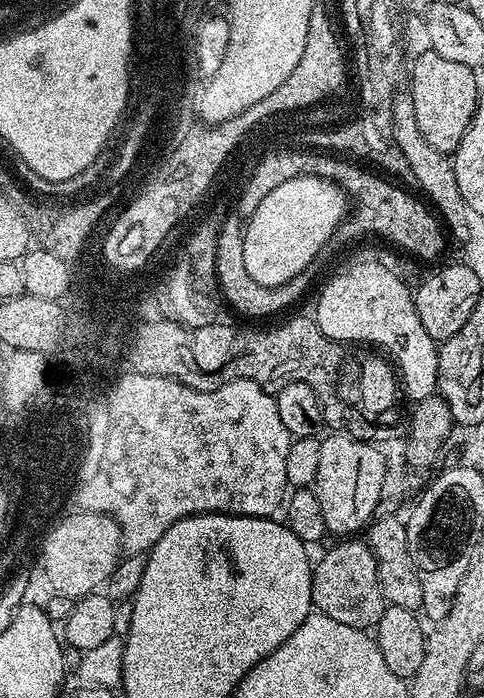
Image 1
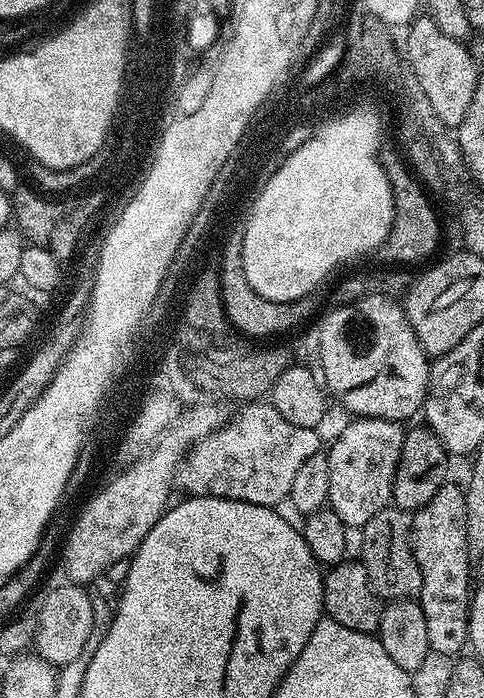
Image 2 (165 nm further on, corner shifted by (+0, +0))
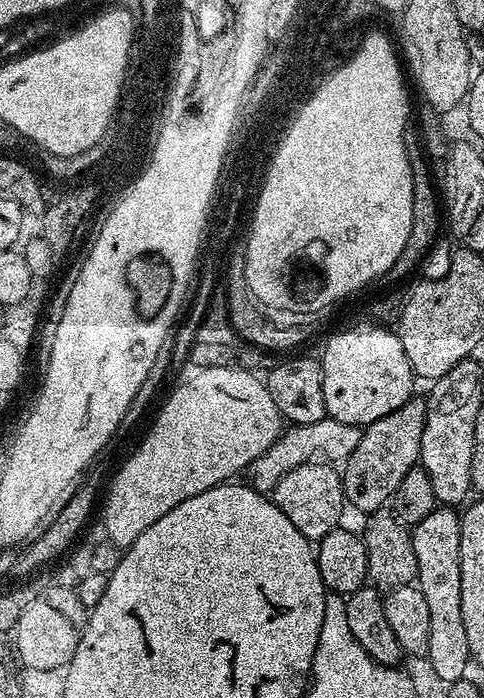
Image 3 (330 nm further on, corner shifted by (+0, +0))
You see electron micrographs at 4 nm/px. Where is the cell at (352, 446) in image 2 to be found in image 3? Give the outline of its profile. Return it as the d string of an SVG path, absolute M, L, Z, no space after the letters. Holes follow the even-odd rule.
M413 398L408 400L398 410L394 410L388 416L383 416L367 425L360 433L360 441L350 454L348 459L342 464L342 479L344 482L344 499L349 505L352 504L363 514L379 512L391 501L392 496L398 490L398 482L406 478L406 474L417 467L420 459L420 447L422 446L422 430L426 422L427 403L423 399Z

